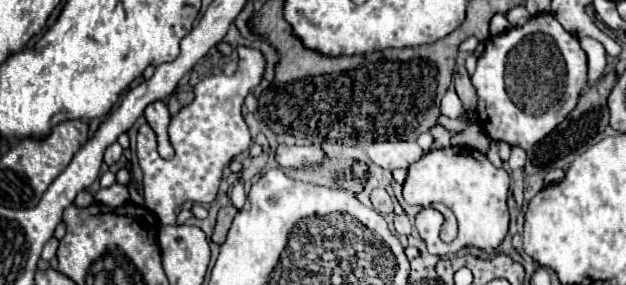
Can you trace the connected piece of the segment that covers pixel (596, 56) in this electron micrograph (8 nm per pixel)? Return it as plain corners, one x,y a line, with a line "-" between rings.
582,37
580,45
582,45
582,49
588,55
588,85
594,85
604,75
604,69
606,69
606,51
592,37

